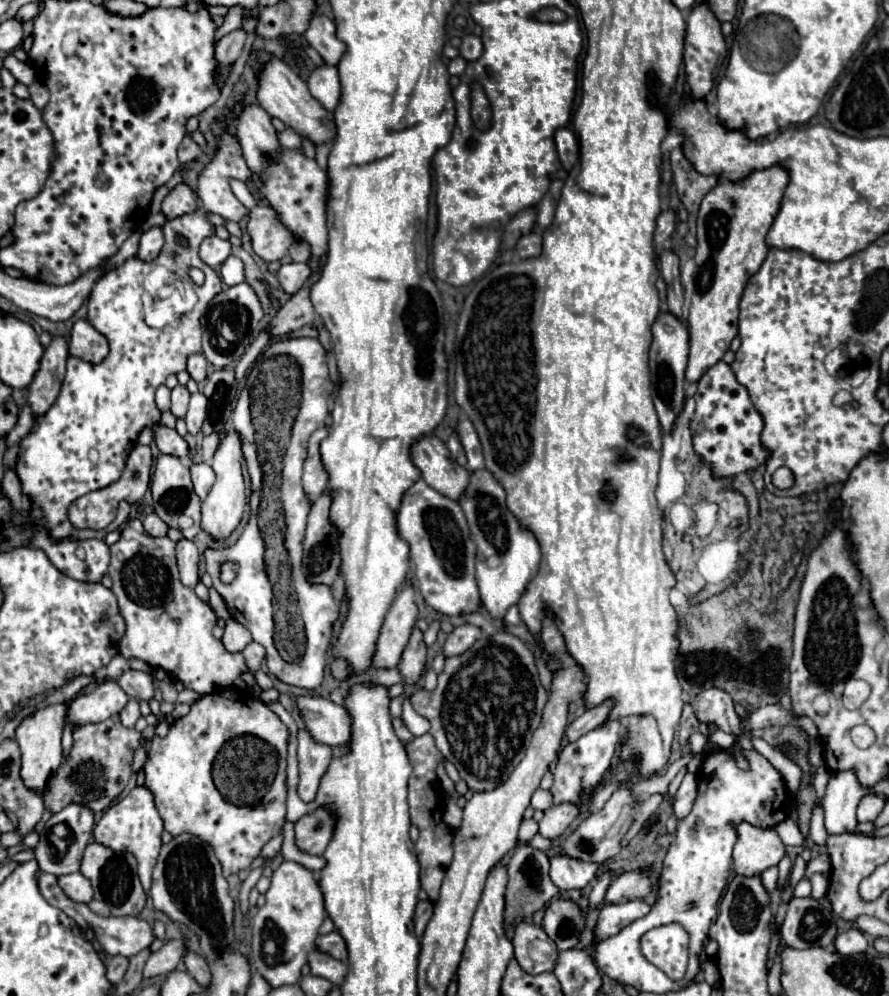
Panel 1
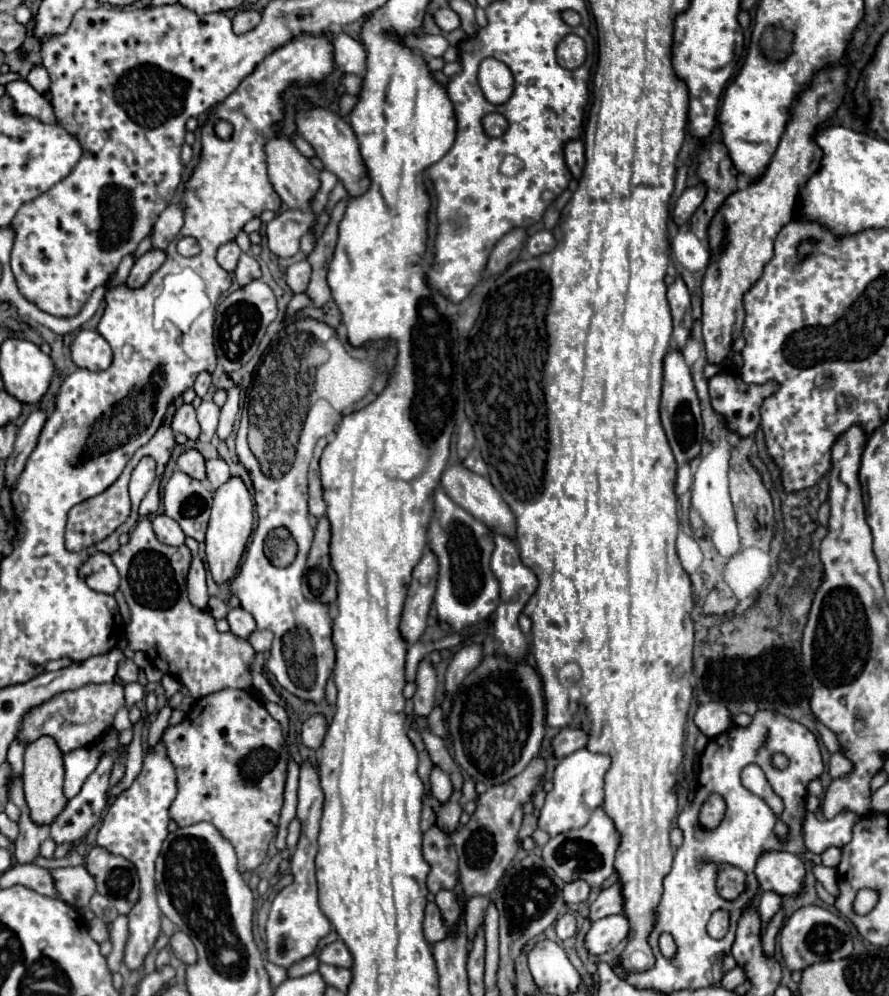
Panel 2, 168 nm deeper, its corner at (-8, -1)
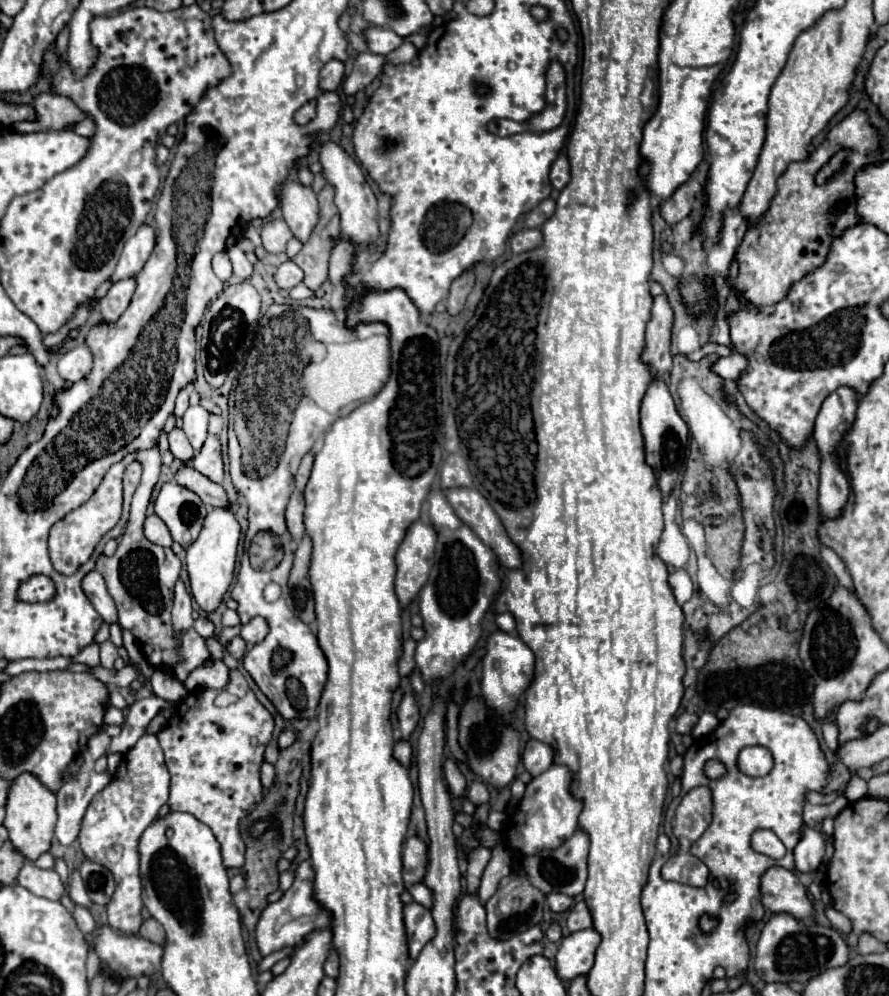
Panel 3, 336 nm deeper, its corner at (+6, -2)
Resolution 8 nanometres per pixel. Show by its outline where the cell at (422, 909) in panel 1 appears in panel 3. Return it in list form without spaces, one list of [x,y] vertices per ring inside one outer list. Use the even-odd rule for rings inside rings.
[[[418,902],[404,904],[404,930],[406,930],[406,944],[408,944],[408,958],[414,960],[422,952],[422,946],[430,942],[436,934],[436,926],[432,920],[432,912]]]

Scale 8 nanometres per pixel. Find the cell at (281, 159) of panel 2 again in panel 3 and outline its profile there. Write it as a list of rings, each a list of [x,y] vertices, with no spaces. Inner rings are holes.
[[[290,180],[280,186],[278,194],[280,194],[280,208],[286,224],[290,226],[294,238],[306,244],[320,218],[318,198],[314,190],[302,186],[300,182]]]

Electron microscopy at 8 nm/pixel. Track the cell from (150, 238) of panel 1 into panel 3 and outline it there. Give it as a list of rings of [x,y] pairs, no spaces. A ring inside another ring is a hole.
[[[126,278],[126,280],[120,280],[120,282],[112,284],[108,294],[98,304],[98,310],[100,310],[100,316],[102,316],[104,324],[112,324],[122,316],[122,312],[130,304],[134,288],[136,288],[134,278]]]

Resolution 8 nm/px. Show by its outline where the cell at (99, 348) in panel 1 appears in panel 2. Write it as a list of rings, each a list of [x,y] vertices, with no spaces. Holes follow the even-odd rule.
[[[92,329],[78,331],[72,343],[72,361],[78,367],[86,367],[90,371],[108,369],[112,363],[112,349],[108,341]]]

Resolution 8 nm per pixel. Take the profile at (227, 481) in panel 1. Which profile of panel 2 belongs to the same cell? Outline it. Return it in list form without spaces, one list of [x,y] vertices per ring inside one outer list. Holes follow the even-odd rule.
[[[230,477],[214,493],[214,505],[206,531],[206,559],[216,583],[224,583],[232,579],[234,569],[238,567],[238,561],[246,549],[248,537],[252,535],[252,521],[254,521],[252,497],[240,477]]]

